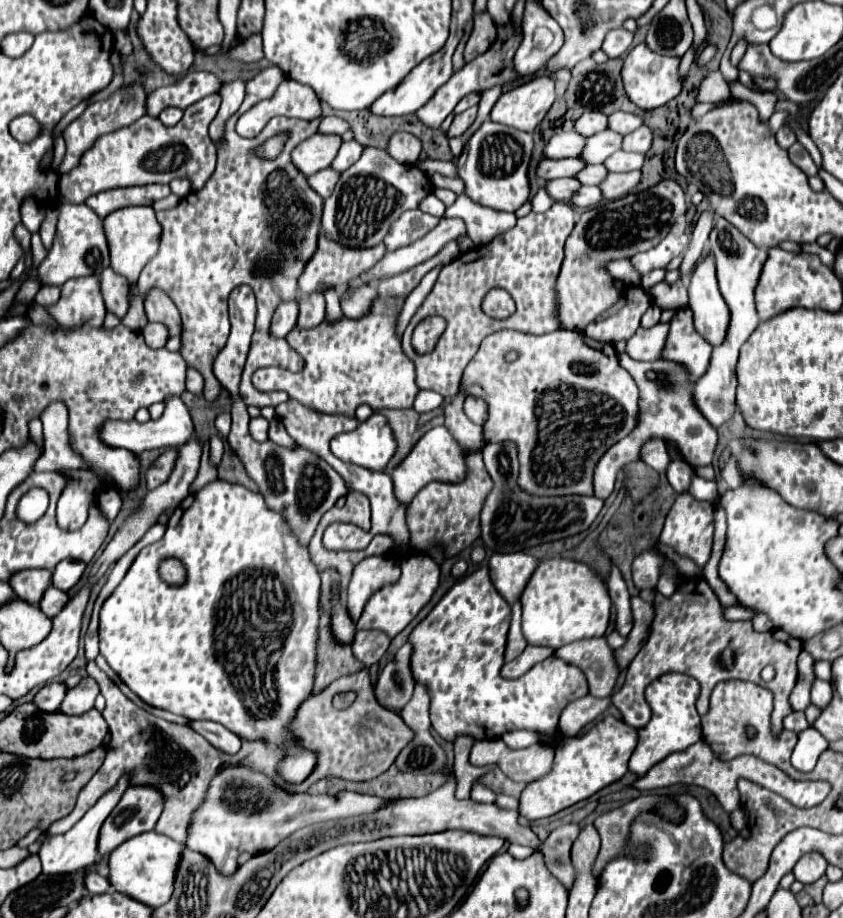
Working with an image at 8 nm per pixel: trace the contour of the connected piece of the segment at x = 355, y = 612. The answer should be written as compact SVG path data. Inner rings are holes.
M365 558L363 562L359 562L353 570L349 588L347 588L347 612L349 616L357 622L357 618L361 616L367 600L371 598L371 594L375 594L379 588L397 582L401 576L401 568L399 562L393 562L391 558Z

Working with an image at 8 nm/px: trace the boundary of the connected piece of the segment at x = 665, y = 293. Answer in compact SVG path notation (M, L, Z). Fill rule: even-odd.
M679 278L675 284L667 284L665 280L643 290L653 304L659 308L683 308L687 306L687 286Z

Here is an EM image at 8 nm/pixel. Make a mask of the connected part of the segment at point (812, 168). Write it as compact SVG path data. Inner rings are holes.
M795 142L791 148L789 148L789 158L791 158L791 162L795 164L795 166L799 166L807 176L817 176L817 166L815 166L815 162L811 160L811 156L809 156L809 152L799 144L799 142Z

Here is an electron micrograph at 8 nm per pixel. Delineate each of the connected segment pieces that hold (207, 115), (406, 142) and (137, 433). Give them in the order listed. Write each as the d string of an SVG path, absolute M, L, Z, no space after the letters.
M211 94L191 104L177 126L165 126L163 122L159 122L159 118L143 116L127 128L119 128L111 134L101 136L83 154L81 164L75 170L61 176L62 199L81 204L89 196L99 194L107 188L169 184L173 178L187 178L195 190L201 190L215 170L217 154L207 134L207 128L215 118L215 114L219 112L219 106L221 106L219 94Z
M399 132L391 136L387 152L401 164L415 164L421 152L421 142L407 132Z
M167 398L167 408L157 422L155 420L149 420L147 424L139 424L137 420L133 420L133 422L105 422L105 426L101 430L101 440L107 442L109 446L127 448L127 450L139 454L143 450L153 450L153 448L171 448L171 446L179 448L191 440L193 432L195 432L195 424L193 424L183 400Z

